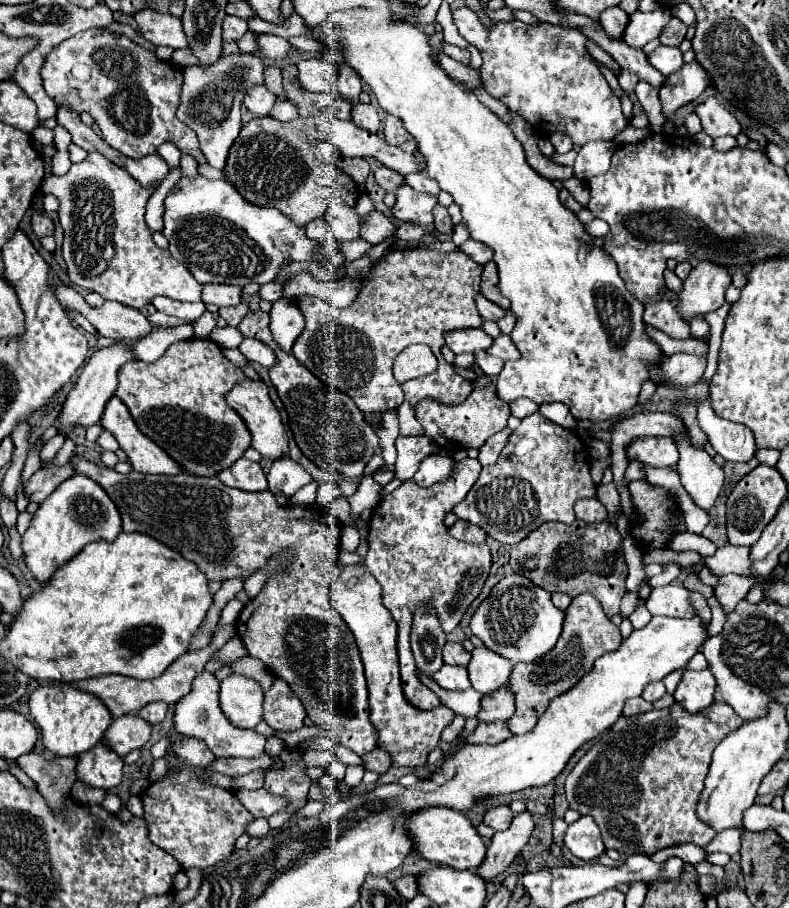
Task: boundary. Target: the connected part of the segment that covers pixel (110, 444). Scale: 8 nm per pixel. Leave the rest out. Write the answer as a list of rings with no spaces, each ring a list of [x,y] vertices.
[[[103,429],[103,431],[101,431],[101,435],[99,435],[97,443],[99,443],[103,449],[107,449],[107,451],[117,451],[117,449],[119,449],[119,445],[117,445],[115,437],[113,437],[107,429]]]

